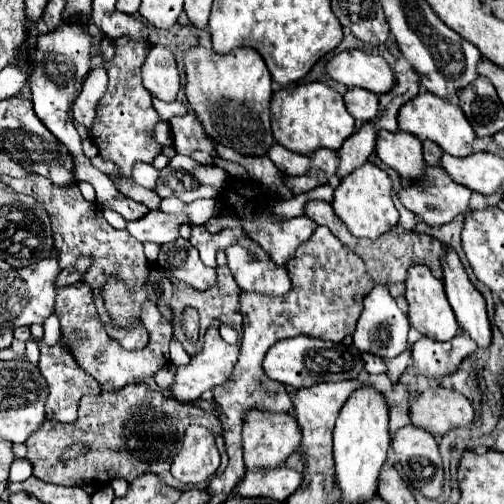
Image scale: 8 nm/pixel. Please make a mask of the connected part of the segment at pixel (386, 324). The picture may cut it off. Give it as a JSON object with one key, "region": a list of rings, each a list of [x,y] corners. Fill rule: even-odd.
{"region":[[[375,284],[371,294],[365,298],[365,310],[357,322],[355,332],[353,332],[355,346],[361,352],[371,352],[381,358],[395,358],[407,346],[407,330],[409,330],[407,314],[399,310],[395,298],[389,294],[387,288],[381,288],[381,284]]]}

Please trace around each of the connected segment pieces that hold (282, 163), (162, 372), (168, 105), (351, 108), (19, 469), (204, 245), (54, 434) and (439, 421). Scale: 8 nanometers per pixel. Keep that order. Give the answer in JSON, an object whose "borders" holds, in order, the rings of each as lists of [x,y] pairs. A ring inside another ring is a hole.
{"borders":[[[[273,144],[267,152],[271,162],[287,176],[301,176],[303,172],[309,170],[309,158],[303,154],[295,154],[281,144]]],[[[165,364],[165,368],[159,368],[157,376],[153,376],[157,386],[163,390],[167,390],[167,386],[173,384],[173,378],[175,378],[175,364]]],[[[153,98],[153,106],[155,106],[159,118],[165,120],[165,122],[171,120],[173,116],[183,116],[187,112],[187,108],[179,102],[163,102],[163,100],[157,100],[157,98]]],[[[351,88],[343,94],[347,112],[355,118],[355,120],[363,120],[369,122],[377,116],[377,106],[379,106],[379,96],[375,96],[369,90],[361,90],[361,88]]],[[[25,458],[15,460],[15,462],[11,464],[11,474],[9,474],[9,480],[11,480],[11,482],[23,482],[23,480],[27,480],[29,476],[31,476],[31,464],[29,464]]],[[[199,226],[197,230],[191,230],[191,244],[199,250],[199,256],[203,260],[205,266],[211,266],[215,268],[215,252],[219,248],[227,248],[229,244],[235,244],[237,238],[243,238],[247,236],[241,228],[233,228],[233,230],[223,230],[219,234],[209,234],[203,226]]],[[[129,384],[121,392],[101,392],[97,396],[83,396],[81,410],[73,424],[61,424],[55,420],[45,420],[45,424],[27,438],[27,460],[33,464],[33,476],[43,482],[75,486],[81,480],[95,480],[97,488],[109,486],[113,478],[125,478],[127,482],[135,480],[141,474],[153,472],[159,474],[169,486],[179,490],[191,490],[191,484],[175,480],[169,472],[173,454],[177,454],[181,444],[181,434],[185,434],[189,424],[199,424],[209,430],[217,428],[217,448],[223,454],[223,464],[227,460],[225,442],[221,436],[221,424],[211,410],[205,410],[195,404],[177,402],[163,392],[151,390],[147,384]],[[87,442],[89,452],[71,460],[67,464],[59,462],[59,456],[65,448]]],[[[429,386],[411,402],[409,416],[413,426],[425,428],[439,438],[457,426],[473,422],[475,412],[461,392],[443,386]]]]}

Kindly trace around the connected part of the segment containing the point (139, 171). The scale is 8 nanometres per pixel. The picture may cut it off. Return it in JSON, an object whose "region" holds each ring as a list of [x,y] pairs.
{"region":[[[137,162],[133,166],[133,176],[131,178],[133,178],[133,182],[137,182],[137,184],[141,184],[145,188],[153,188],[155,182],[157,182],[157,178],[159,178],[159,170],[153,168],[151,164]]]}

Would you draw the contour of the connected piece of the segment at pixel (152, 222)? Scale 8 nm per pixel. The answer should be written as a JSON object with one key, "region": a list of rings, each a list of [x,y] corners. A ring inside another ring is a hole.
{"region":[[[161,210],[149,212],[141,220],[129,222],[127,232],[137,238],[139,242],[157,242],[157,244],[166,244],[179,238],[179,226],[181,224],[191,224],[189,216],[185,212],[181,214],[167,214]]]}

